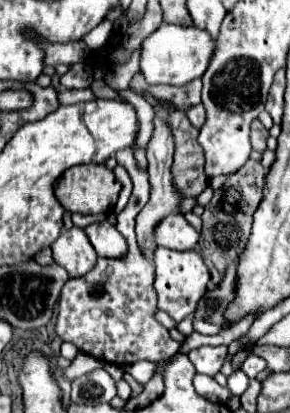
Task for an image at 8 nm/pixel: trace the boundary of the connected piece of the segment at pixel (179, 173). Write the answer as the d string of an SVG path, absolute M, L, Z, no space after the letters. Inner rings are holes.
M180 109L170 115L170 127L176 139L172 163L174 185L184 197L198 197L208 185L206 173L202 171L204 155L198 143L198 129L188 121L186 113Z

